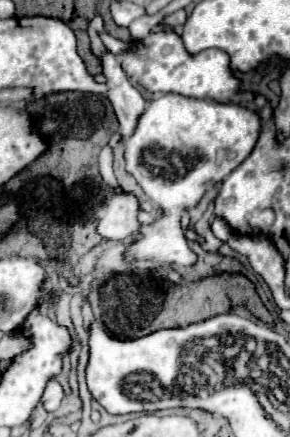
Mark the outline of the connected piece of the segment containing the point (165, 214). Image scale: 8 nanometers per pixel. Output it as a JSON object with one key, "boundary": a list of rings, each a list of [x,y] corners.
{"boundary":[[[176,93],[154,97],[138,117],[134,133],[124,139],[124,159],[126,171],[136,179],[146,197],[158,205],[160,213],[154,223],[140,227],[138,239],[124,251],[124,261],[146,263],[152,281],[178,283],[178,277],[168,275],[198,261],[180,225],[182,213],[200,203],[206,183],[220,183],[250,155],[260,129],[260,117],[248,107]]]}

